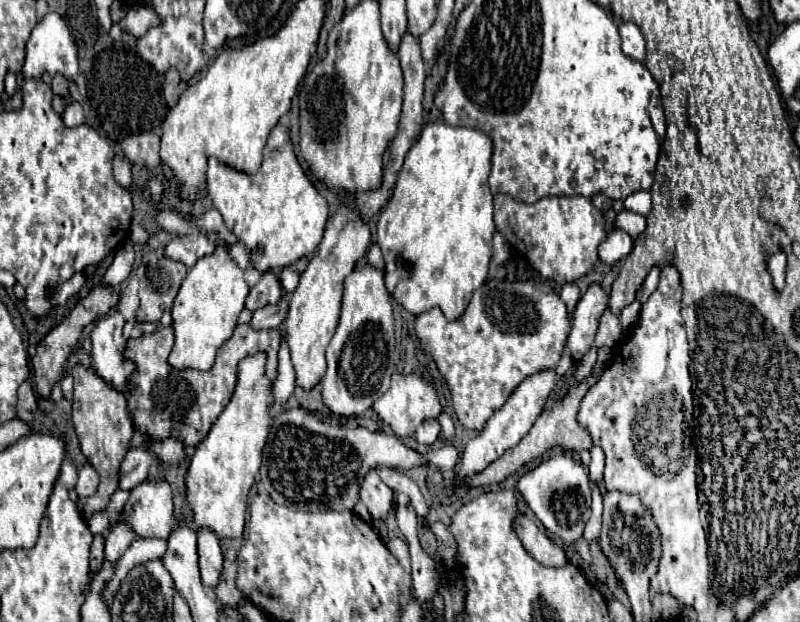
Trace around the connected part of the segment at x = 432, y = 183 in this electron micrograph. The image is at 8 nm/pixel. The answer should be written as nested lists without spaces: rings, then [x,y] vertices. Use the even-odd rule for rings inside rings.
[[[429,122],[423,126],[417,142],[411,146],[411,150],[405,156],[405,164],[399,172],[395,190],[391,200],[387,202],[387,206],[383,208],[379,222],[377,222],[377,244],[381,246],[383,252],[383,260],[385,260],[385,286],[389,290],[389,294],[411,314],[421,314],[427,312],[435,306],[439,306],[445,314],[447,320],[455,320],[457,316],[463,314],[463,310],[469,304],[471,294],[485,282],[487,278],[487,270],[489,270],[489,260],[493,254],[493,234],[495,234],[495,224],[493,224],[493,194],[489,190],[487,178],[489,178],[489,168],[491,168],[491,154],[493,154],[493,142],[489,140],[489,136],[485,136],[485,132],[477,130],[477,128],[465,128],[465,126],[449,126],[447,122]]]

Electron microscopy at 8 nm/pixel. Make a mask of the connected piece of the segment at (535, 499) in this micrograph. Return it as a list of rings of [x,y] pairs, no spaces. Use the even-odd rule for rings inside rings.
[[[555,454],[541,462],[519,478],[517,490],[549,532],[557,534],[567,544],[581,538],[585,522],[591,516],[591,488],[587,470],[571,454]]]

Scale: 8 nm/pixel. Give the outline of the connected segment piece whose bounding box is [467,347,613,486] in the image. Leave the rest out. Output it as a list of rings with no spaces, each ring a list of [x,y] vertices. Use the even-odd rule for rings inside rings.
[[[602,347],[601,350],[599,350],[599,356],[597,356],[597,364],[595,364],[595,368],[591,370],[591,374],[589,374],[583,382],[579,382],[573,390],[569,390],[569,392],[567,392],[559,402],[555,402],[551,408],[545,408],[545,410],[541,412],[541,416],[535,420],[535,424],[533,424],[533,428],[529,430],[529,434],[527,434],[517,446],[509,448],[509,450],[507,450],[499,460],[495,460],[489,468],[485,468],[485,472],[481,472],[481,474],[473,476],[471,480],[467,480],[467,486],[493,486],[493,484],[499,484],[499,482],[503,482],[507,476],[515,474],[515,470],[519,470],[519,468],[525,466],[527,462],[539,458],[543,452],[547,452],[547,450],[553,448],[553,446],[563,446],[563,448],[567,448],[567,450],[577,450],[577,452],[581,452],[583,448],[591,448],[591,446],[593,446],[591,436],[589,436],[589,432],[577,422],[577,414],[579,414],[579,408],[581,408],[581,400],[585,398],[585,394],[589,392],[589,388],[599,382],[599,378],[603,376],[603,372],[605,372],[605,368],[607,368],[611,356],[613,356],[613,348]]]

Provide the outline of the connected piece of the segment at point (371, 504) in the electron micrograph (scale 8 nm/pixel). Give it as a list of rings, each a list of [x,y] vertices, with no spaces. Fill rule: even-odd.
[[[371,470],[363,482],[361,482],[361,490],[359,490],[361,502],[367,506],[369,514],[373,518],[387,518],[389,510],[391,510],[391,500],[393,500],[393,492],[381,482],[381,478],[377,476],[375,470]]]

